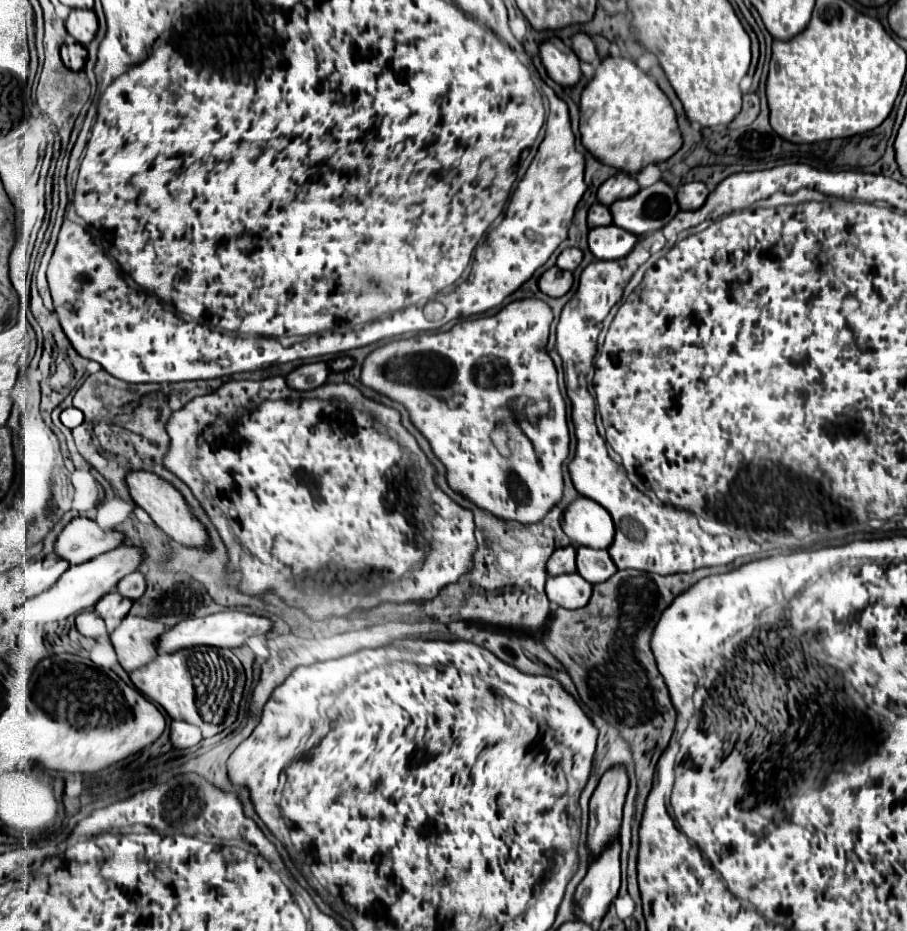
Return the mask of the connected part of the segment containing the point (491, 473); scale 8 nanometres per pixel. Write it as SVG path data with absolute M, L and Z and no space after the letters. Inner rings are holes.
M520 299L508 303L492 317L480 317L456 323L446 333L416 335L386 343L372 351L362 367L362 383L402 403L410 411L412 423L430 441L432 451L448 469L448 485L474 501L478 507L520 523L538 523L562 497L562 461L568 457L568 425L566 405L558 389L556 367L546 353L548 331L552 323L550 307L540 299ZM496 401L508 401L512 405L514 421L526 439L532 443L534 459L504 457L492 443L490 411Z

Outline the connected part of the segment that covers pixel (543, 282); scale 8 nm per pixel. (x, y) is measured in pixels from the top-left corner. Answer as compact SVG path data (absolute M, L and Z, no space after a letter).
M552 267L552 269L548 269L548 271L540 277L538 285L540 285L540 291L542 291L542 293L546 293L546 295L550 295L550 297L562 297L562 295L566 295L566 293L570 291L572 281L574 281L574 279L572 279L572 273L562 271L562 269L558 269L558 267Z

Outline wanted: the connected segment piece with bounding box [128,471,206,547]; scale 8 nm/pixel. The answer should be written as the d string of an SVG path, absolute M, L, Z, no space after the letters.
M138 471L138 475L130 475L128 487L130 487L132 499L152 517L152 521L154 521L164 533L168 533L170 539L174 539L176 543L192 545L192 547L196 547L196 545L204 547L204 545L206 545L204 527L196 521L196 517L192 515L190 507L188 507L186 501L182 499L182 495L180 495L170 483L166 483L164 479L160 479L160 477L156 477L156 475L150 475L150 473L146 473L146 471Z

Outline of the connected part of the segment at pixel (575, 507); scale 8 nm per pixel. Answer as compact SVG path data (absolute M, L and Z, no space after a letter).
M578 495L564 511L562 529L576 545L608 549L614 539L614 523L610 513L596 501Z

